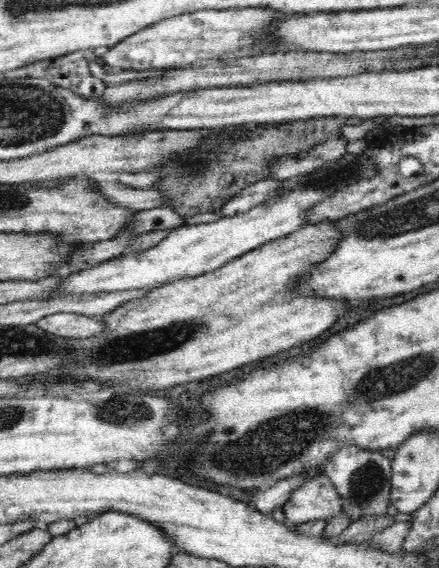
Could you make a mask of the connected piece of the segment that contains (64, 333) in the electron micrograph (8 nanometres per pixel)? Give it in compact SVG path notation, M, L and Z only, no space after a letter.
M54 313L34 324L47 333L63 338L90 338L104 330L102 318L78 313Z

